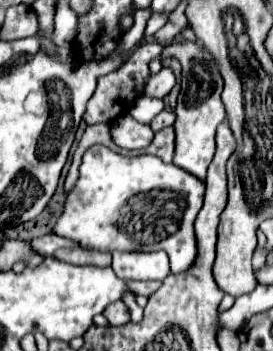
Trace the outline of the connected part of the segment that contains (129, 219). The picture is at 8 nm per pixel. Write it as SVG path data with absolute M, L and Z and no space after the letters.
M92 146L84 154L76 186L70 192L66 192L64 210L52 232L72 242L80 242L78 246L82 248L86 246L88 250L100 250L100 252L164 250L170 256L172 274L178 274L188 270L188 266L192 266L192 262L196 260L194 218L200 212L202 198L204 198L204 182L200 182L196 176L184 172L174 164L166 164L152 154L122 156L108 150L106 146Z

